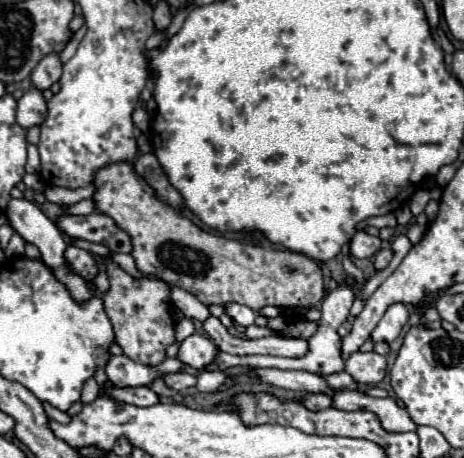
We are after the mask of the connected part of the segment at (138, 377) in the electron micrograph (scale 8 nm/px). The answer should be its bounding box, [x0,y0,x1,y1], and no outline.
[105,356,183,388]

